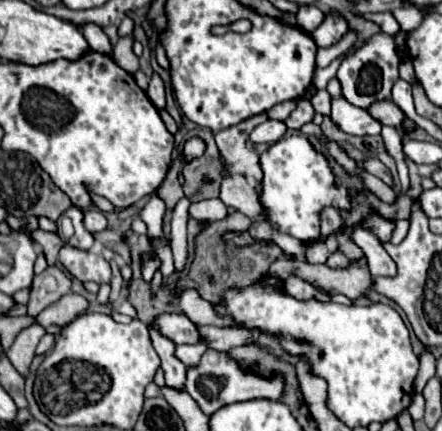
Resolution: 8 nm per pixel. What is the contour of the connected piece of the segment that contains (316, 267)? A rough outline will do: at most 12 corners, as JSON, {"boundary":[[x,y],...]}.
{"boundary":[[277,258],[267,276],[297,276],[357,300],[371,286],[367,260],[329,268]]}

